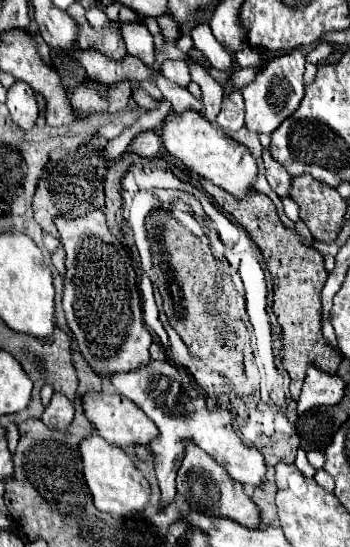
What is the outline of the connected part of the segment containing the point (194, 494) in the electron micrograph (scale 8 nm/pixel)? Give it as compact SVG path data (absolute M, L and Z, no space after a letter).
M196 445L186 447L186 457L180 465L176 487L192 511L200 511L204 515L214 515L214 517L226 517L248 529L260 527L260 509L252 501L252 497L244 491L244 487L238 481L234 481L228 475L224 467L220 467L206 451L202 451Z

